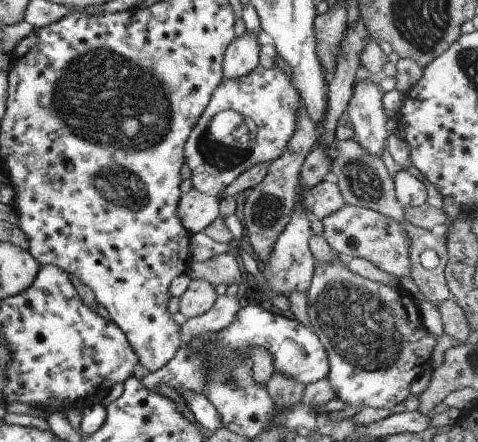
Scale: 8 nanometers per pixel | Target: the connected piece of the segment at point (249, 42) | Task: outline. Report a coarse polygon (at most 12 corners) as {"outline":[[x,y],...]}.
{"outline":[[244,31],[223,55],[224,79],[249,74],[259,64],[258,37]]}

